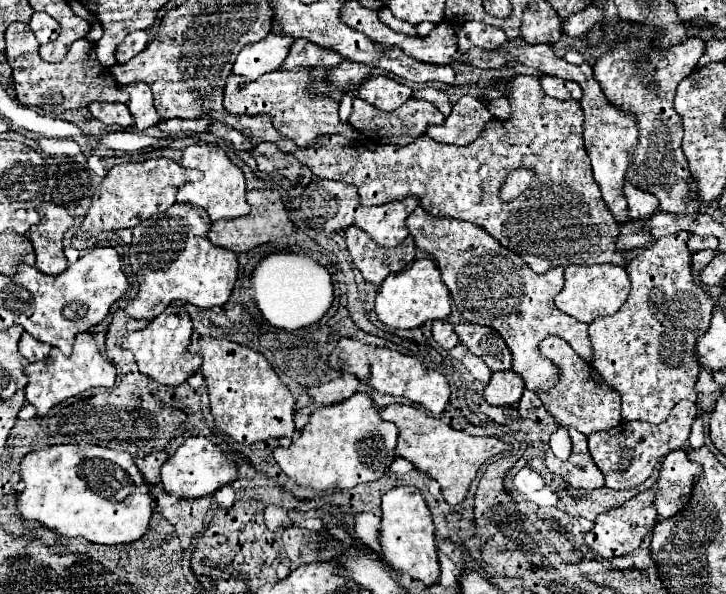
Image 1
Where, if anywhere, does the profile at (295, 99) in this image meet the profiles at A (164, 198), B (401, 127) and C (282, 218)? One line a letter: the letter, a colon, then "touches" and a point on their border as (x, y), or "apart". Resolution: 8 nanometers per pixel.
A: apart
B: touches (357, 131)
C: apart

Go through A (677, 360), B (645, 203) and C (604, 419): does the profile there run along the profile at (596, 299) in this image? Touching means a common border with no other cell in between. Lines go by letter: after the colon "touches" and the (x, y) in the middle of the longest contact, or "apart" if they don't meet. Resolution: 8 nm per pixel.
A: touches (622, 303)
B: apart
C: apart

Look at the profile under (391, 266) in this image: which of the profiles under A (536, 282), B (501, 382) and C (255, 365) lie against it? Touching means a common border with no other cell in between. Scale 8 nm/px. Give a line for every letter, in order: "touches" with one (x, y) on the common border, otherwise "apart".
A: touches (413, 239)
B: apart
C: apart

